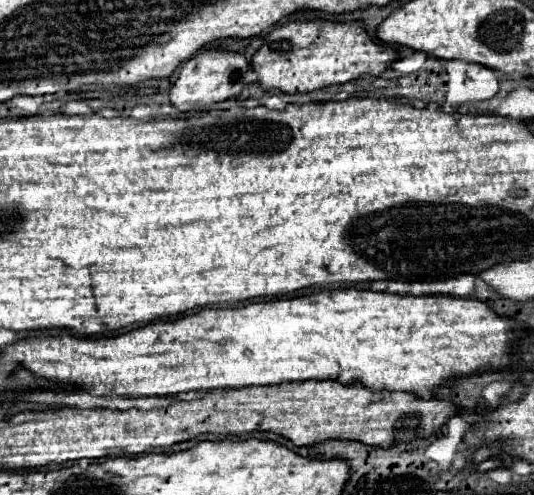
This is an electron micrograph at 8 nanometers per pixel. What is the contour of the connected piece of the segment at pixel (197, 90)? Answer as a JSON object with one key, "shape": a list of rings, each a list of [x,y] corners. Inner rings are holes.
{"shape":[[[205,50],[193,56],[191,60],[185,62],[185,66],[179,72],[177,82],[169,90],[169,102],[187,112],[195,108],[197,104],[213,104],[213,102],[223,102],[229,98],[239,96],[243,84],[243,74],[249,70],[249,62],[241,54],[231,54],[231,52],[221,52],[221,50]]]}

